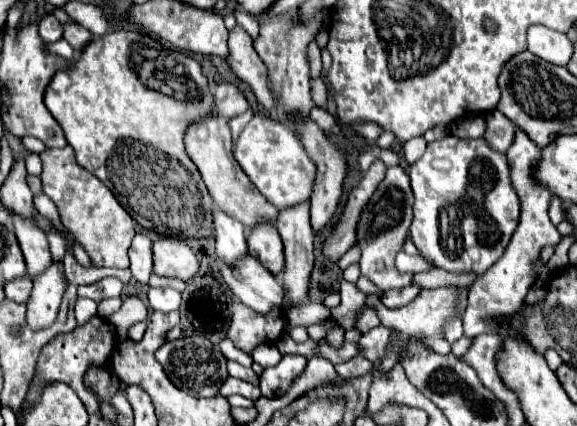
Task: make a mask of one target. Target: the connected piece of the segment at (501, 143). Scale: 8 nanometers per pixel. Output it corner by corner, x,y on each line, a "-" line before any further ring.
498,110
488,112
486,114
486,122
488,122
488,128
486,128
484,136
488,136
488,142
492,142
492,146
496,150
506,152
506,148
514,140
514,124

